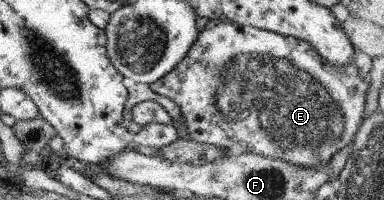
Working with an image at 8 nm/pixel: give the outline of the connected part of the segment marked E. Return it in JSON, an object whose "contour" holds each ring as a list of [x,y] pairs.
{"contour":[[[213,18],[208,19],[201,31],[197,33],[193,44],[191,44],[185,56],[179,61],[179,64],[176,64],[175,68],[170,70],[165,76],[152,82],[149,88],[155,94],[165,96],[171,102],[175,102],[177,108],[180,110],[185,133],[187,133],[187,136],[193,142],[213,145],[215,148],[225,151],[224,154],[227,157],[237,156],[243,153],[253,153],[256,155],[261,154],[263,157],[266,156],[270,159],[279,159],[298,167],[314,167],[315,165],[325,165],[338,150],[351,144],[356,130],[364,119],[363,104],[368,86],[368,76],[363,78],[360,75],[353,60],[336,67],[323,59],[322,56],[319,56],[314,51],[314,48],[304,40],[281,36],[280,34],[256,29],[249,25],[242,27],[229,21],[220,21]]]}

